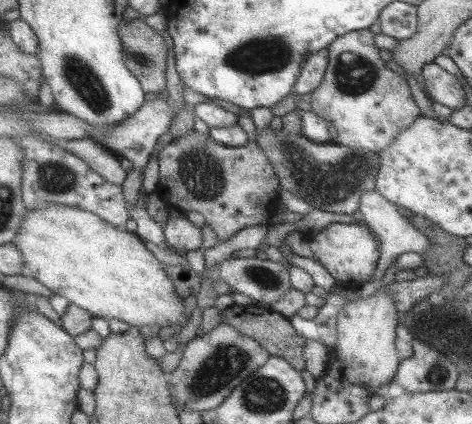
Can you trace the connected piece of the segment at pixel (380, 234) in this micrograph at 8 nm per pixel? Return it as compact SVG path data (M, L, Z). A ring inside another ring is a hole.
M375 189L362 192L362 195L359 197L357 210L361 213L362 222L370 228L375 239L381 245L378 246L379 257L376 269L369 281L382 277L382 274L390 267L390 264L401 254L412 252L421 255L421 253L429 251L429 238L422 232L419 232L407 217L399 214L397 208L396 204L389 202L384 196L378 194Z

